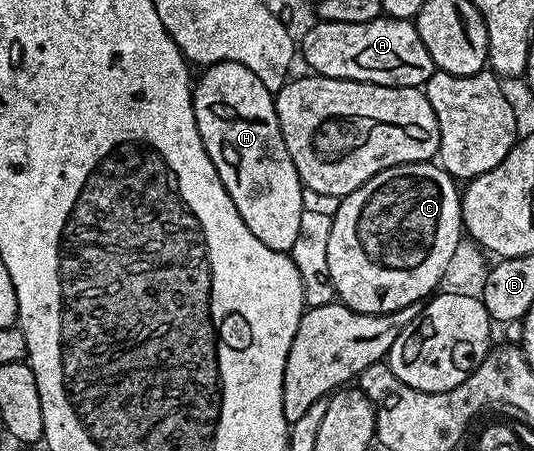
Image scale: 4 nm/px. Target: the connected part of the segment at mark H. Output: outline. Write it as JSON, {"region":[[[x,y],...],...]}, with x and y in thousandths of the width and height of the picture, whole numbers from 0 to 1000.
{"region":[[[423,133],[390,146],[378,162],[382,166],[375,175],[371,169],[363,177],[358,204],[361,251],[376,313],[436,455],[444,455],[444,472],[451,472],[451,490],[466,499],[474,525],[504,543],[504,552],[541,561],[564,508],[564,472],[571,466],[571,450],[567,450],[571,417],[560,401],[556,375],[541,348],[541,330],[534,330],[534,313],[526,304],[526,277],[519,268],[513,208],[457,142]]]}

